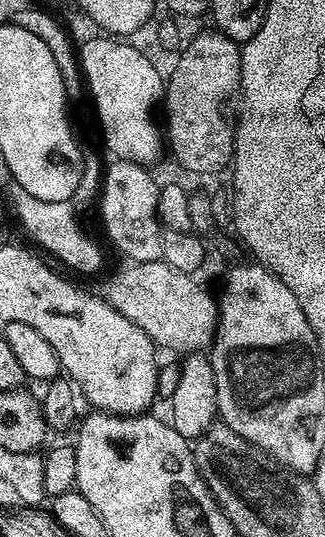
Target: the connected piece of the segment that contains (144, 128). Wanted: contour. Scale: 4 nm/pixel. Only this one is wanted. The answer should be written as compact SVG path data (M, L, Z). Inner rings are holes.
M103 38L107 40L91 40L83 48L83 54L81 50L81 71L82 75L85 77L86 87L89 89L89 92L92 92L95 95L95 108L99 111L99 124L103 127L103 136L107 139L107 144L112 148L116 153L114 154L120 160L132 160L134 164L141 164L144 166L151 166L151 163L159 156L159 144L161 148L161 128L155 125L155 108L157 112L157 105L160 103L161 97L165 92L165 80L161 75L159 77L159 72L155 69L155 64L142 52L139 48L134 48L131 45L131 42L124 42L119 38Z

